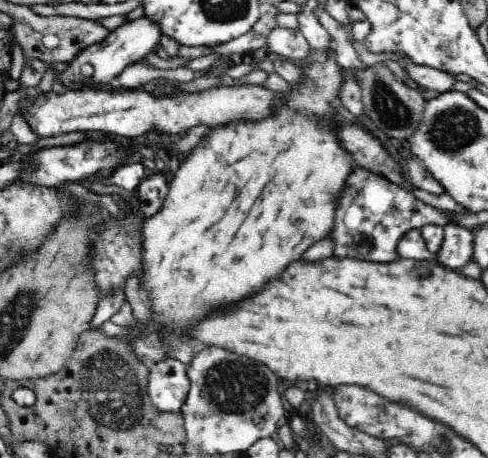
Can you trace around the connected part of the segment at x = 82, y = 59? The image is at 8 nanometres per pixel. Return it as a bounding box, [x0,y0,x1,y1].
[54,16,162,90]

